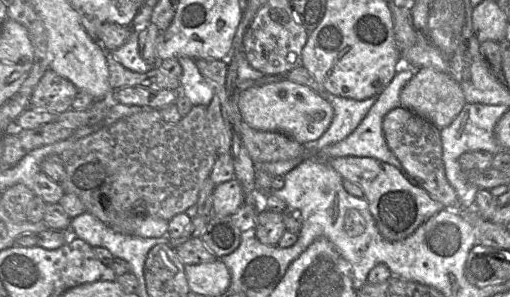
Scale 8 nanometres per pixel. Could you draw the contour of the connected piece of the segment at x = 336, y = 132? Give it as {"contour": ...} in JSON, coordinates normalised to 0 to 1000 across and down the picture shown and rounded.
{"contour":[[[645,310],[624,316],[651,354],[655,391],[645,431],[629,465],[596,485],[612,492],[616,508],[625,508],[682,461],[741,337],[741,320],[718,337],[692,337],[657,323]]]}

